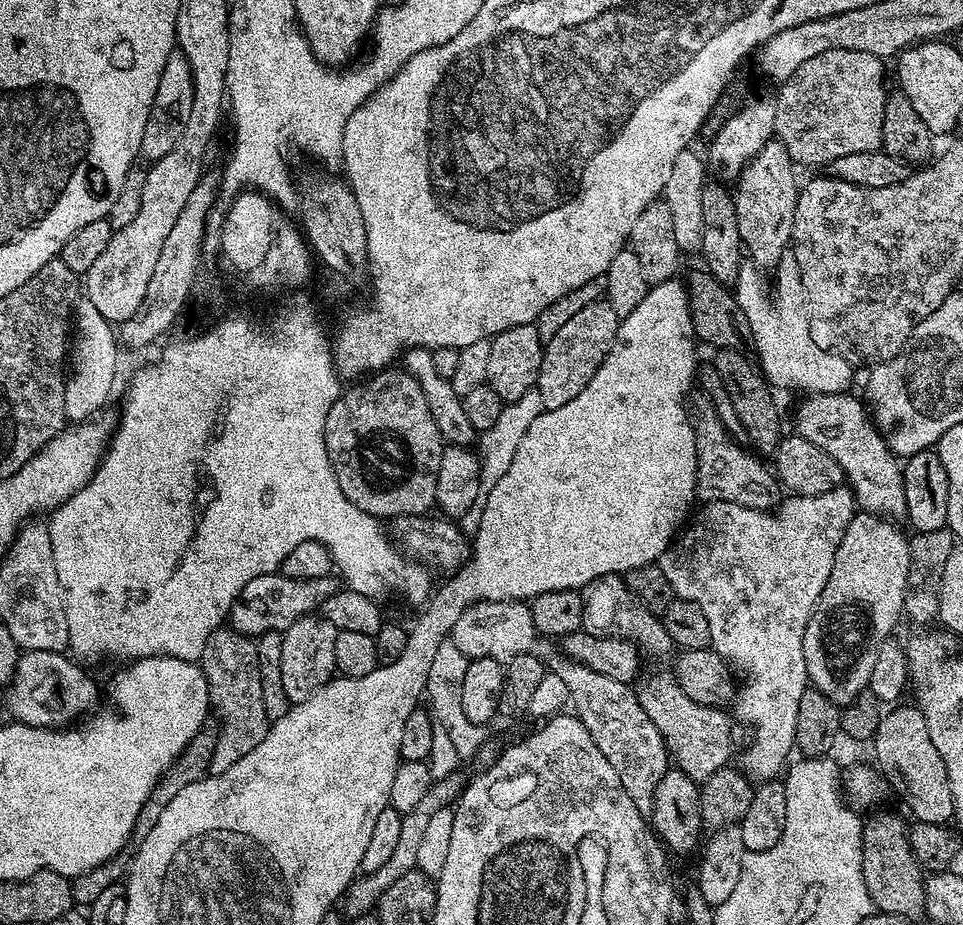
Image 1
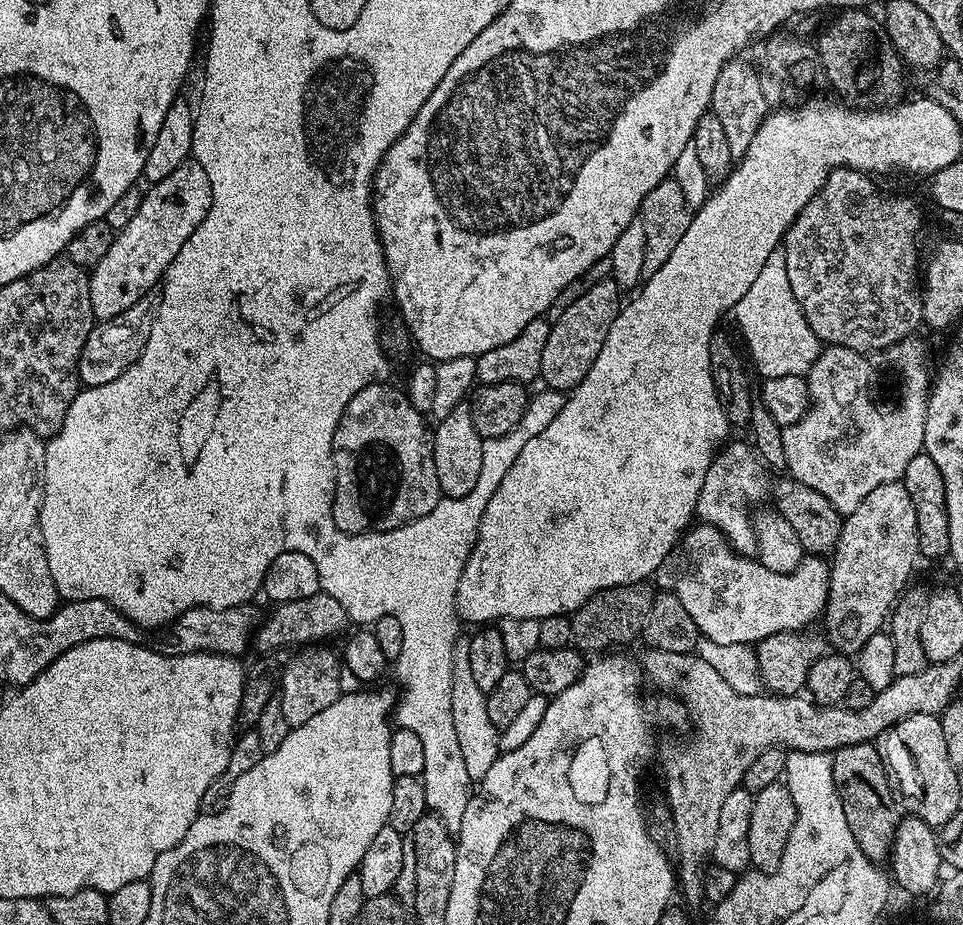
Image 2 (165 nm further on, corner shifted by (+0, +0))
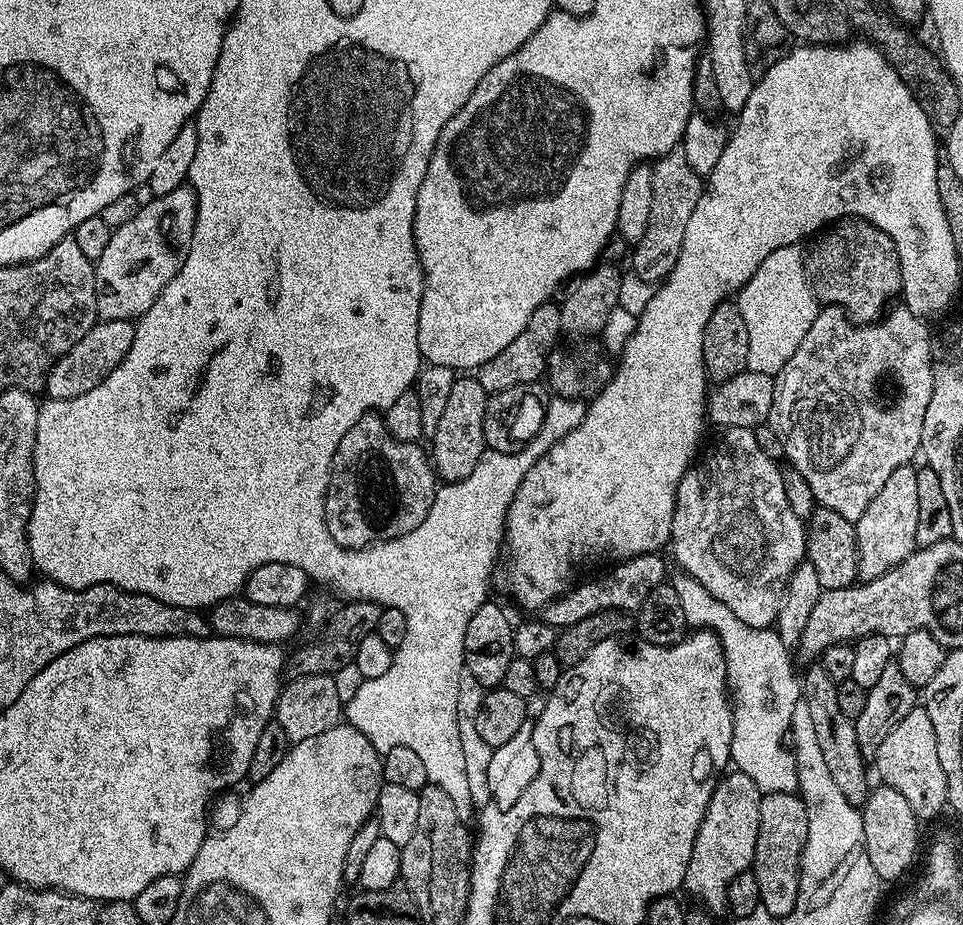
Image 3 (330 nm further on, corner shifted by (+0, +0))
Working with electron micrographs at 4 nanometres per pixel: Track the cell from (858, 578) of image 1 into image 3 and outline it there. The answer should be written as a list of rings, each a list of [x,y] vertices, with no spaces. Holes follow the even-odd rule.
[[[903,464],[886,478],[886,483],[870,506],[866,506],[862,518],[854,521],[858,546],[858,577],[861,581],[873,580],[898,566],[916,551],[918,534],[918,474],[912,464]]]

